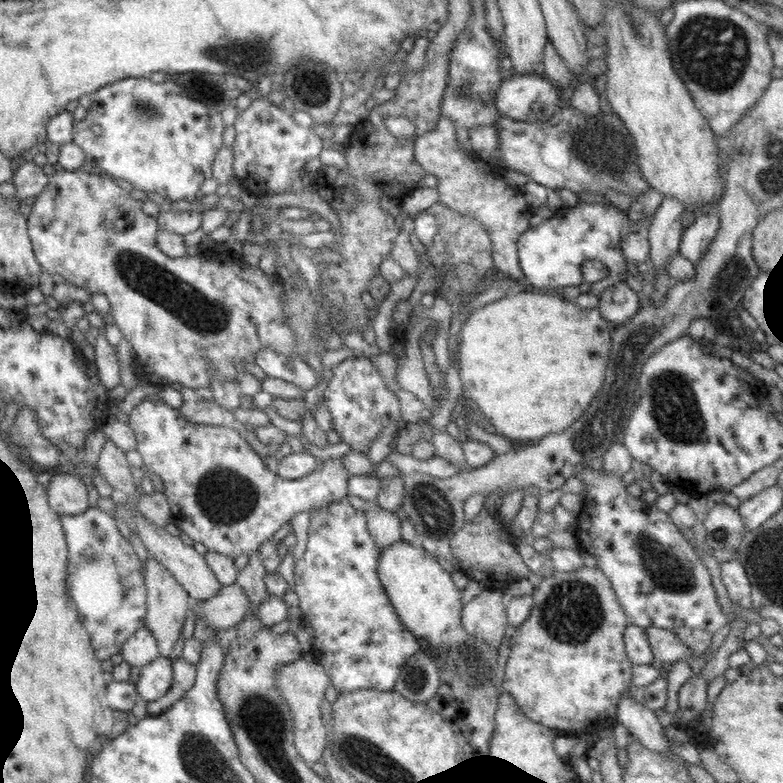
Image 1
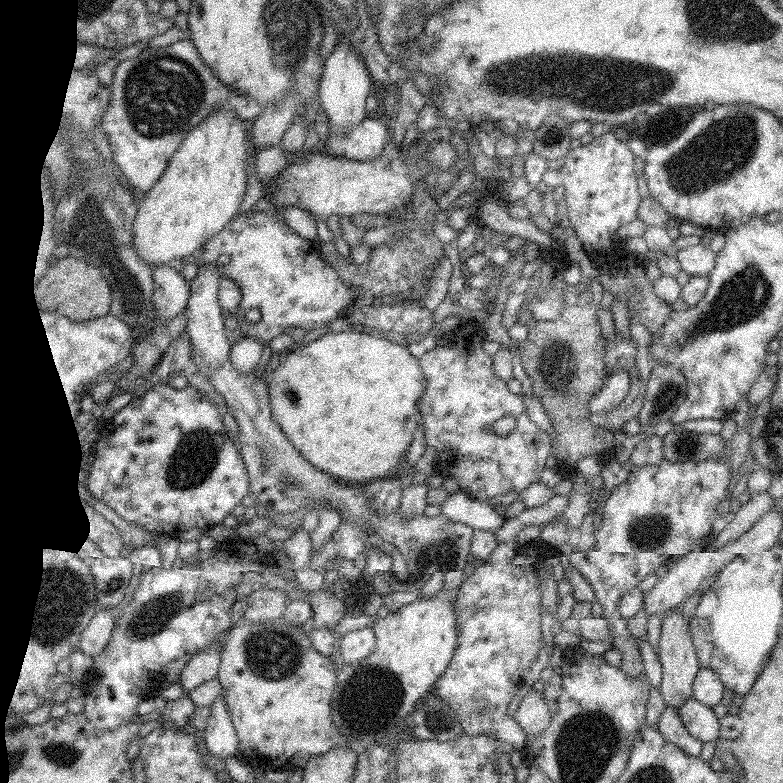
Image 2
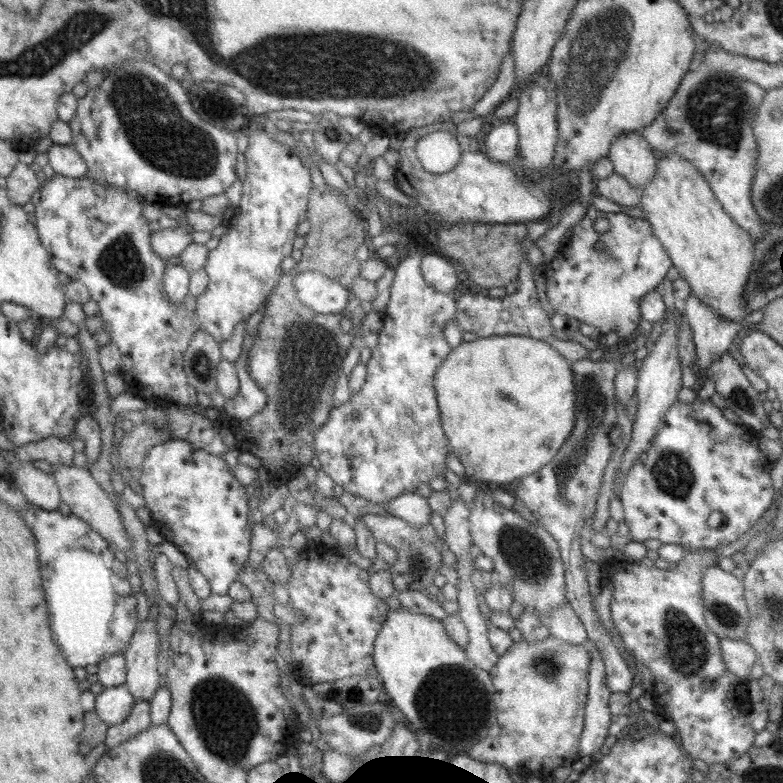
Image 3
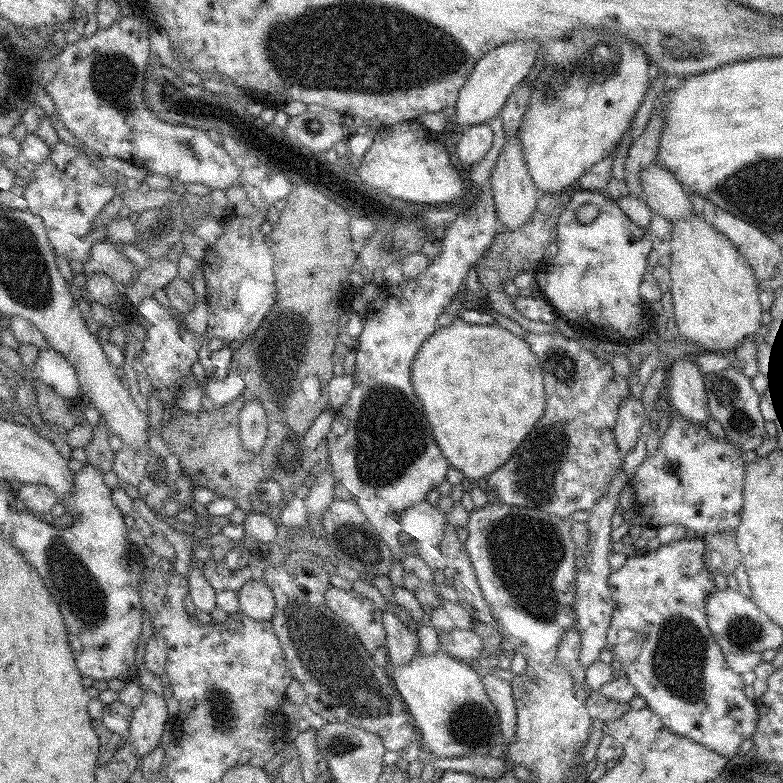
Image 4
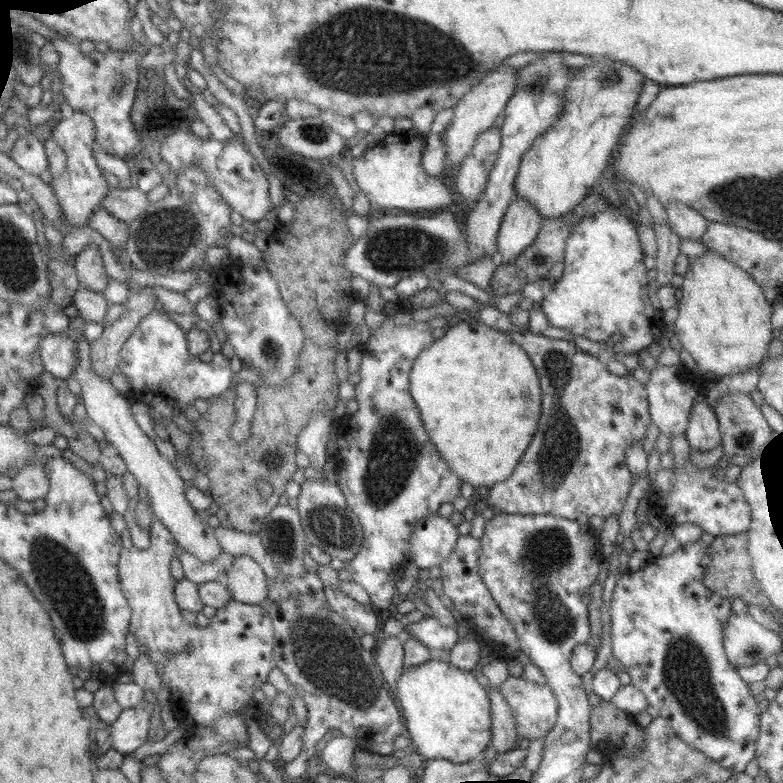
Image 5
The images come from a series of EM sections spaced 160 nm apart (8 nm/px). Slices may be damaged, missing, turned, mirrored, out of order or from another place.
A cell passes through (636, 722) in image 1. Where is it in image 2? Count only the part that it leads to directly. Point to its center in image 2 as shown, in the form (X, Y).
(220, 739)

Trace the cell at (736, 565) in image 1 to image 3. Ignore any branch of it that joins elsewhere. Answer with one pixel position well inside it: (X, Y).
(738, 656)

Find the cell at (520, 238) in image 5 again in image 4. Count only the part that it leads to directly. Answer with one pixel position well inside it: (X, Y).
(515, 197)

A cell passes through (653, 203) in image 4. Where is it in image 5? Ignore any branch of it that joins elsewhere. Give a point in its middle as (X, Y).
(687, 223)

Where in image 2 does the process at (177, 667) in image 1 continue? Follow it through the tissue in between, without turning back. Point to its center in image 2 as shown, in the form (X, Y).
(671, 728)

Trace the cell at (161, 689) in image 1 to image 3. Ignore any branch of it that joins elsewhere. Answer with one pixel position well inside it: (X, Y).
(113, 704)

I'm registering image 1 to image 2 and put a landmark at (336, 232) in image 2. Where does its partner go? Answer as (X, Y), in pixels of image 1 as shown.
(532, 194)

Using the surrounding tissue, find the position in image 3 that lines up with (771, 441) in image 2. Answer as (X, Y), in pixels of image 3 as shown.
(95, 416)

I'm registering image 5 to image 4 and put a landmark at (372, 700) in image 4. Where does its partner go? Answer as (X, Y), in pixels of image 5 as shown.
(363, 691)

